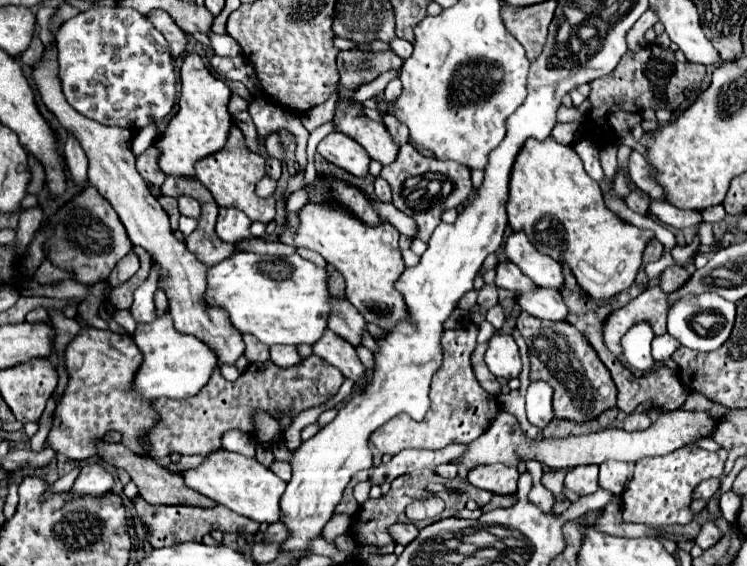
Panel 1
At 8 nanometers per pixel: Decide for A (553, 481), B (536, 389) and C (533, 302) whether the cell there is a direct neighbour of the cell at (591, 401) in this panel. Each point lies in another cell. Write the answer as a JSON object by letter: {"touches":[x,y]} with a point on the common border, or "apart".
{"A":"apart","B":{"touches":[552,393]},"C":{"touches":[542,319]}}

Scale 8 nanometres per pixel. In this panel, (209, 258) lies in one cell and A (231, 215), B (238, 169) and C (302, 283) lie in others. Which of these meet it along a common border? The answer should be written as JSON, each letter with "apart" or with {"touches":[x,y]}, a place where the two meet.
{"A":{"touches":[216,232]},"B":{"touches":[208,191]},"C":{"touches":[222,260]}}

